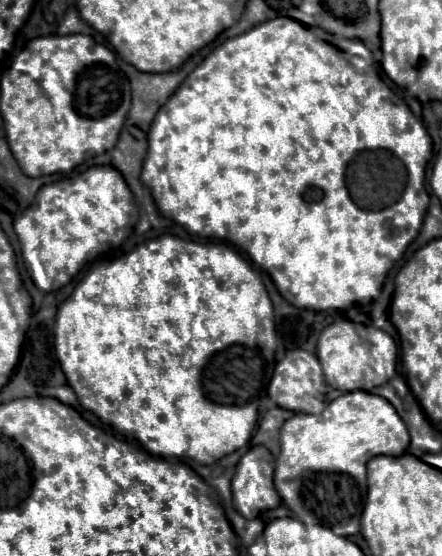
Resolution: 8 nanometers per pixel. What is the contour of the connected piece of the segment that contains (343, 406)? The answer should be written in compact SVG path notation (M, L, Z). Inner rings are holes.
M354 390L354 392L346 392L346 394L342 394L342 396L338 396L338 398L336 398L336 400L332 400L332 402L330 402L330 404L328 404L328 406L326 406L326 410L324 410L324 412L322 412L322 414L318 414L318 416L314 416L314 414L294 414L294 416L292 416L292 418L290 418L290 420L286 420L286 422L284 422L284 426L282 426L282 428L280 428L280 446L282 446L282 452L280 452L280 456L278 456L278 460L276 460L276 470L274 470L274 476L273 476L273 481L274 481L274 486L276 486L276 488L280 488L280 498L281 498L281 500L282 500L282 502L283 502L283 503L284 503L284 504L285 504L285 505L287 505L287 506L288 506L288 508L290 508L290 510L292 510L292 512L296 512L296 516L298 516L298 518L300 518L300 520L302 520L302 522L304 522L304 524L322 524L322 526L328 526L328 528L332 528L332 530L334 530L334 532L336 532L336 534L340 534L340 536L352 536L352 534L356 534L356 532L358 532L358 530L360 530L360 516L362 516L362 510L364 510L364 502L366 502L366 462L368 462L368 460L370 460L370 458L372 458L372 456L380 456L380 454L388 454L388 456L402 456L402 454L404 454L404 452L406 452L406 450L408 450L408 444L410 444L410 434L408 434L408 428L406 428L406 424L404 424L404 420L402 420L402 418L400 418L400 416L398 416L398 412L396 412L396 410L394 410L394 406L392 406L392 404L390 404L390 402L388 402L388 400L386 400L386 398L382 398L382 396L376 396L376 394L370 394L370 392L364 392L364 390ZM304 474L306 474L306 476L308 476L308 474L314 474L314 476L316 476L316 484L308 484L308 480L302 480L302 476L304 476Z

